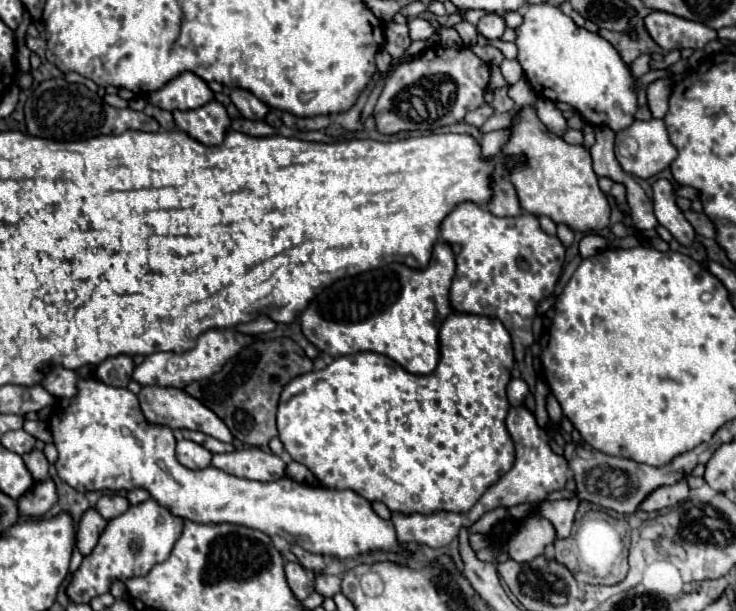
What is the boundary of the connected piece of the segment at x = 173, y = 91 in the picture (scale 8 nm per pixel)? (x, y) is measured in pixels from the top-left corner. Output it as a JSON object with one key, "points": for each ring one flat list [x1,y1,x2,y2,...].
{"points":[[180,73,162,89,148,95,148,103,166,111,190,111,212,101,212,91,204,79,194,73]]}

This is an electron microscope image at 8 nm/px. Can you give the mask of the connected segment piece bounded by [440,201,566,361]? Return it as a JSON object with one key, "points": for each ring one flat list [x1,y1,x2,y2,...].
{"points":[[472,201,456,205,454,211,444,217,440,235,450,243,462,245,450,291,452,309,500,319,512,337,516,361,522,361,526,349,534,343,532,321,536,317,536,305,554,293,560,277,564,245,558,237,544,233,538,219,530,213,500,219]]}

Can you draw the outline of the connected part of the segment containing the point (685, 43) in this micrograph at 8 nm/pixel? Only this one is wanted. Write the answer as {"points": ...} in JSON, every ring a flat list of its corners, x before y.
{"points":[[652,11,644,17,644,27,650,37,666,51,672,49,704,49,704,45,716,39,716,31,704,27,704,23,692,23,678,15,664,11]]}

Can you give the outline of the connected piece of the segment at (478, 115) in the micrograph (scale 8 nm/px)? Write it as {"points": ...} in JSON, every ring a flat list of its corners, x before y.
{"points":[[482,105,482,107,478,107,476,111,470,111,470,113,464,117,464,123,472,125,472,127,480,127,490,115,492,115,492,109,490,109,488,105]]}

